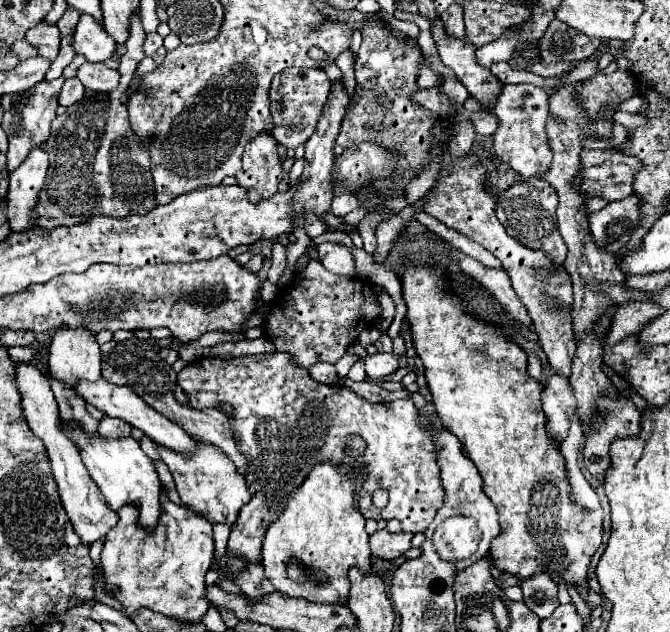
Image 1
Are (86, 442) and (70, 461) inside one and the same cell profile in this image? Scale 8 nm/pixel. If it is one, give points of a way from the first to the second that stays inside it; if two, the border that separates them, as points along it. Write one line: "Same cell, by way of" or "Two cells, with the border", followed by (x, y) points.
Two cells, with the border (61, 418), (59, 420), (61, 430), (68, 436), (69, 442), (72, 442), (73, 446), (77, 447), (81, 462), (84, 462), (105, 504)

